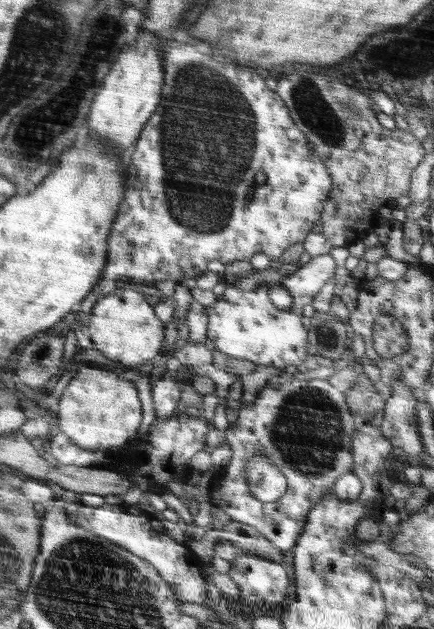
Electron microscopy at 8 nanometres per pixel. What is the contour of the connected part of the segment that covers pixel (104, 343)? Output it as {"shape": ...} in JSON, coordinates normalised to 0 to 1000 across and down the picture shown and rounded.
{"shape":[[[288,456],[267,458],[260,464],[260,469],[247,467],[242,472],[224,477],[224,480],[214,485],[214,490],[200,506],[210,506],[210,512],[205,512],[205,528],[210,534],[207,544],[214,545],[214,553],[224,555],[228,564],[233,566],[235,572],[247,577],[258,577],[270,583],[279,583],[281,587],[290,585],[306,585],[306,583],[323,583],[323,582],[339,582],[339,574],[357,574],[364,569],[366,556],[371,556],[371,550],[376,550],[376,544],[380,542],[380,514],[376,514],[362,501],[357,501],[357,480],[348,480],[348,474],[339,472],[339,467],[329,466],[327,461],[304,461],[290,459]]]}

